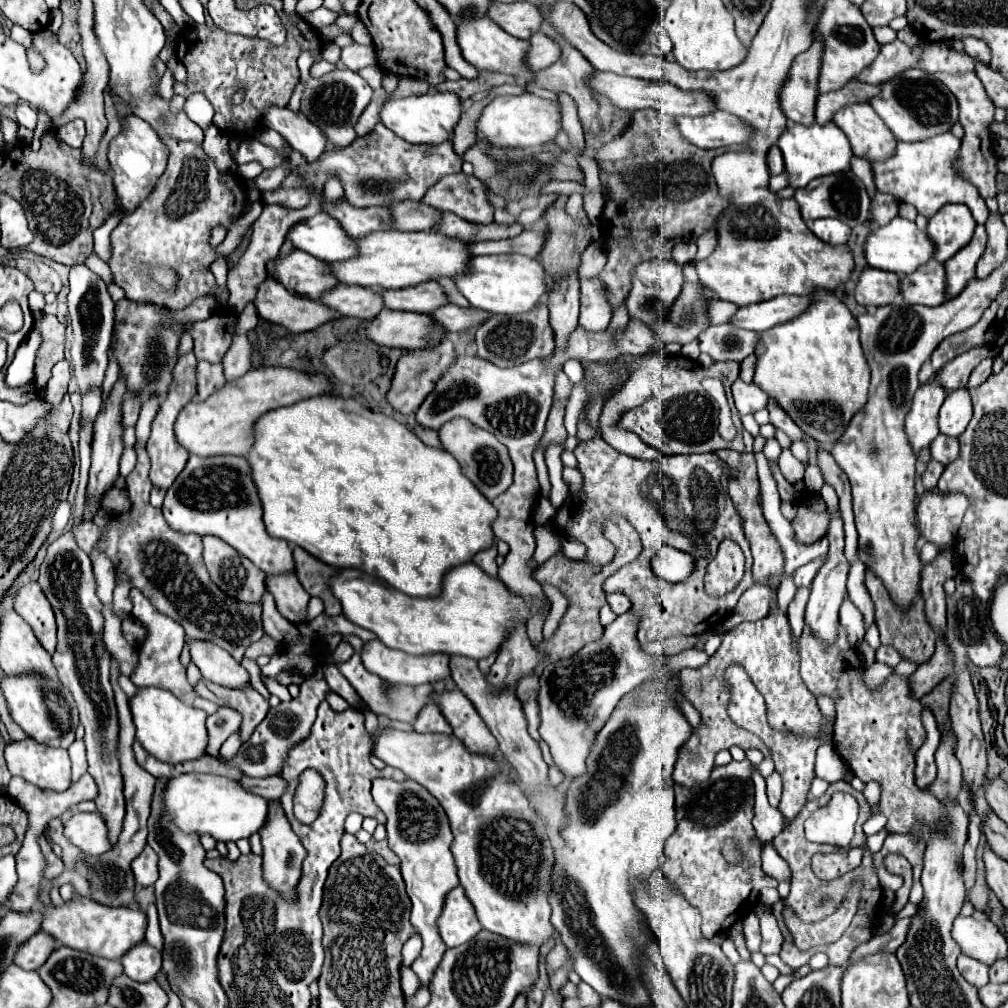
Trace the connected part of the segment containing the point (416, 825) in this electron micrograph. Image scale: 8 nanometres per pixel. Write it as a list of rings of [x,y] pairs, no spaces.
[[[374,779],[372,781],[372,797],[374,803],[386,815],[386,831],[388,831],[388,845],[400,857],[400,871],[406,881],[406,891],[412,901],[412,925],[420,931],[424,941],[420,957],[414,961],[412,971],[416,973],[422,987],[428,987],[440,959],[446,951],[444,941],[440,939],[438,931],[438,917],[444,907],[446,893],[454,889],[458,881],[454,857],[450,845],[454,835],[450,831],[448,817],[440,807],[438,799],[424,787],[420,787],[412,779],[394,781],[394,779]]]

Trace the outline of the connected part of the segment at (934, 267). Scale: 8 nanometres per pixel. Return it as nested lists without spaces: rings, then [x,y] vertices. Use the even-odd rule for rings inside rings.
[[[934,259],[922,265],[918,271],[910,275],[902,275],[902,297],[906,297],[910,303],[920,305],[942,305],[948,299],[944,299],[944,263],[936,263]]]

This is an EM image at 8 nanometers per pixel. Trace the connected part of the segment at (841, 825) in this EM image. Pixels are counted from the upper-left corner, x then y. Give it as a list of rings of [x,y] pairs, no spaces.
[[[836,793],[828,805],[820,807],[806,819],[806,837],[816,843],[846,847],[854,835],[858,803],[848,793]]]

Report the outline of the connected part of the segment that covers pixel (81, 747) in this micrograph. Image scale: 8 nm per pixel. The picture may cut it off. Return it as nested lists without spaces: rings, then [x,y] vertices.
[[[76,739],[70,747],[68,747],[70,759],[72,759],[72,783],[78,781],[78,777],[82,777],[86,773],[86,748],[82,739]]]

